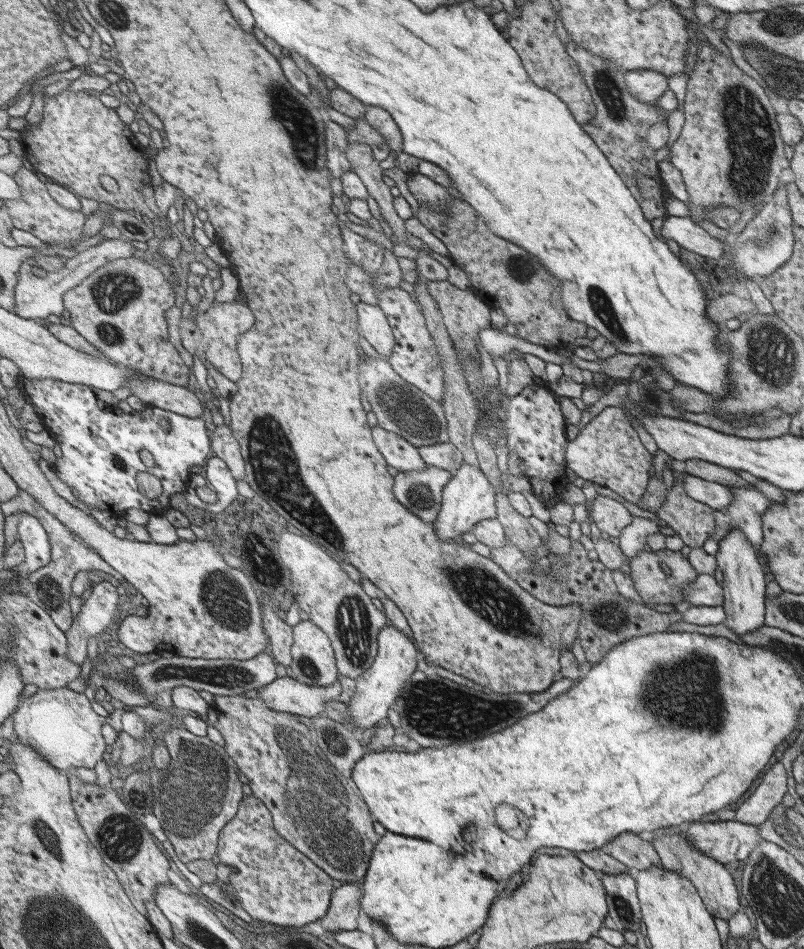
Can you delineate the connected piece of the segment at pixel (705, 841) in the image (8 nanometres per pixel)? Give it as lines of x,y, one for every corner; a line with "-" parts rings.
693,821
685,832
680,833
699,852
714,857
723,864
743,861
751,854
760,838
758,825
741,824
737,821

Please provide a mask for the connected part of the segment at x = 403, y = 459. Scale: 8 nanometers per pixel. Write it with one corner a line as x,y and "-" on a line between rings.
375,426
374,440
388,466
397,472
422,471
427,466
418,452
418,446
393,432

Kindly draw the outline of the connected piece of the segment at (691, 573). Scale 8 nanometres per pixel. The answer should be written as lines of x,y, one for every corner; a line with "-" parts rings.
661,549
658,551
637,551
634,556
627,558
629,566
628,578
631,579
633,589
642,604
676,605
683,600
683,592
694,583
695,570
689,566
679,551

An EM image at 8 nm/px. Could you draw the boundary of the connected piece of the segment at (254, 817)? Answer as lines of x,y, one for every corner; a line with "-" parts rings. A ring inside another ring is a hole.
254,794
243,797
238,814
223,829
217,855
220,863
233,870
229,883
235,888
234,897
254,919
265,924
306,927
309,922
319,922
331,908
335,890
333,877
286,840
275,828
274,816
268,806

